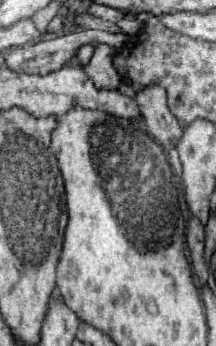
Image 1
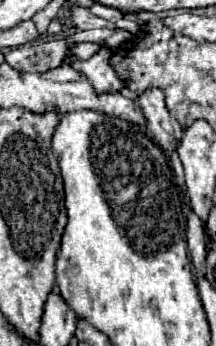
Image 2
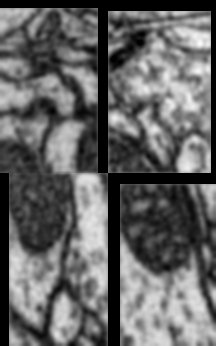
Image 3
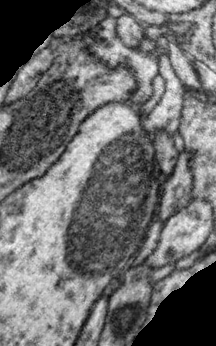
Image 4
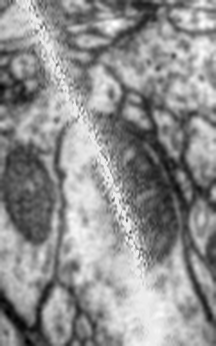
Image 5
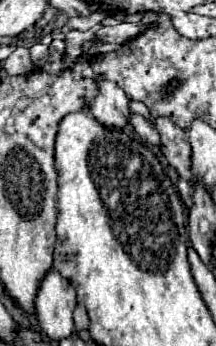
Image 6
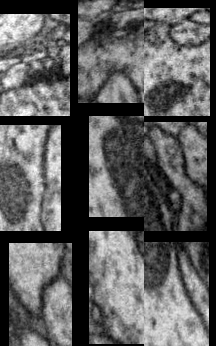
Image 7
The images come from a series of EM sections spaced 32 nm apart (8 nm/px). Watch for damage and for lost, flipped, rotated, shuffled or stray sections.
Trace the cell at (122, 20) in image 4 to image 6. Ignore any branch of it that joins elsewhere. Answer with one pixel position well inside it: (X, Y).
(20, 63)

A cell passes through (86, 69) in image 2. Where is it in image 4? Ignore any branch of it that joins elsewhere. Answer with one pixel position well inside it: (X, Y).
(166, 115)

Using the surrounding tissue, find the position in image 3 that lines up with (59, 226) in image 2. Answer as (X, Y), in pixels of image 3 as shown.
(68, 225)

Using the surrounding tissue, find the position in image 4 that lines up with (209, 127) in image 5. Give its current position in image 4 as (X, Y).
(208, 220)

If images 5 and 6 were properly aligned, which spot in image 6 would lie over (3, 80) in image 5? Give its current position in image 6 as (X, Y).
(0, 73)

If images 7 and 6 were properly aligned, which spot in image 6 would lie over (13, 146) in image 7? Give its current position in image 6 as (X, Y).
(24, 137)

